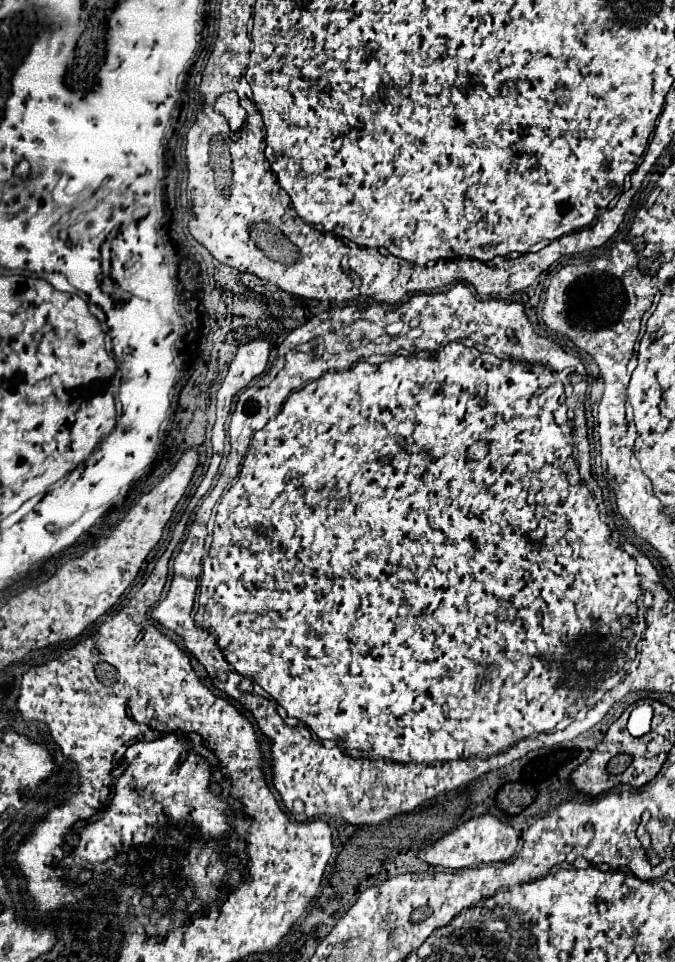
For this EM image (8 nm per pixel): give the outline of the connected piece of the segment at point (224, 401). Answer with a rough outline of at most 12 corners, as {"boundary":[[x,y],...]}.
{"boundary":[[270,344],[240,346],[216,394],[214,456],[202,482],[212,482],[224,448],[232,398],[268,366]]}

